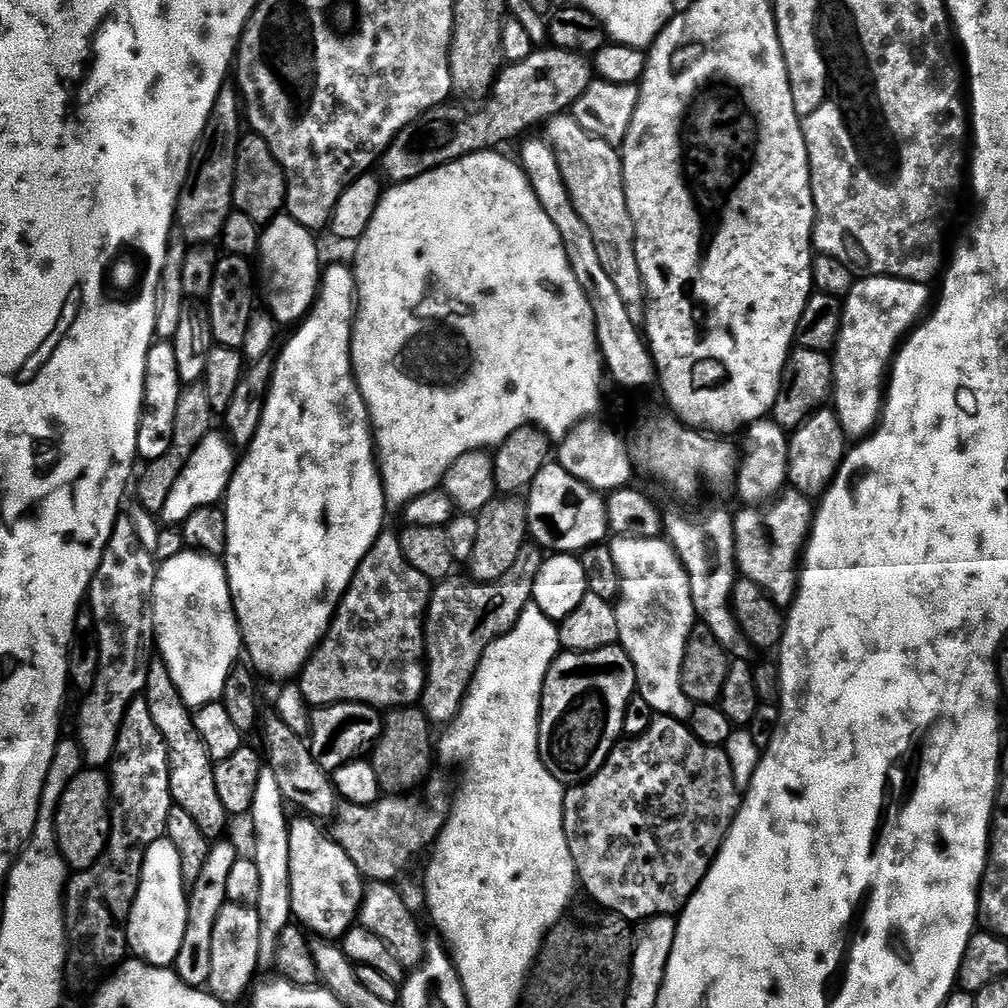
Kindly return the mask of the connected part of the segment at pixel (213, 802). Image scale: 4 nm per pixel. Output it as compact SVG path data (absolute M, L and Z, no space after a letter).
M159 656L153 657L148 671L148 686L146 699L154 720L163 731L167 740L172 760L171 790L172 799L179 806L186 807L201 828L211 837L219 837L227 822L230 822L228 812L218 795L217 778L214 762L209 754L202 736L198 733L195 715L187 704L177 694L177 687L170 678L168 667Z

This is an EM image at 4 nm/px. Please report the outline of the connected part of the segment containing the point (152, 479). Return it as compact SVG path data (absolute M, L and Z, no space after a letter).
M203 383L187 385L180 394L178 414L174 414L173 445L162 457L147 461L148 469L144 473L142 473L143 471L139 473L138 483L134 488L134 496L136 492L141 506L146 511L159 514L162 506L166 506L166 498L170 495L170 490L174 490L174 482L178 482L178 476L182 474L186 462L190 462L190 454L194 454L194 450L202 442L202 438L206 438L206 434L213 431L212 416L214 417L214 409L210 402L210 394L204 389Z

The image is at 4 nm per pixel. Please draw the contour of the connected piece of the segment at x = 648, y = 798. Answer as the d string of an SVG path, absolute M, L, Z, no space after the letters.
M657 715L655 720L649 726L649 729L640 736L633 736L627 742L621 743L614 751L610 754L610 758L602 766L602 770L598 770L598 774L594 774L588 780L577 783L575 786L569 787L564 794L564 828L568 831L568 839L572 841L572 853L576 859L576 875L579 883L597 900L601 909L617 912L619 916L623 916L625 920L629 922L643 922L648 919L649 916L670 916L679 913L688 904L689 898L698 890L698 886L702 886L702 882L706 878L706 874L710 870L710 866L716 861L716 856L720 853L720 848L724 844L724 840L728 836L728 831L731 830L732 824L736 821L736 816L740 812L740 806L742 803L742 792L738 788L738 785L734 778L734 770L731 766L731 760L728 757L727 752L723 747L707 744L702 742L692 733L691 727L683 720L675 720L672 716Z

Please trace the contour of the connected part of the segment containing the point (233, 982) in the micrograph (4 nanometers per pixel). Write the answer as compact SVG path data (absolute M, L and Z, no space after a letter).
M235 902L225 904L222 914L218 914L218 922L214 922L214 970L210 970L207 991L225 1002L240 1000L243 996L245 999L258 976L256 967L262 959L261 946L262 922L255 907Z

